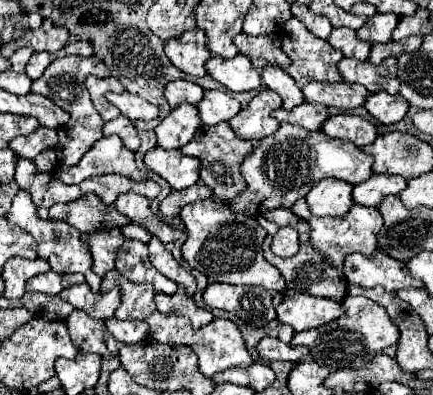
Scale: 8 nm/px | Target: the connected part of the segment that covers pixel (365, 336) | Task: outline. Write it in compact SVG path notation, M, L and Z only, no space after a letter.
M347 296L343 300L343 306L345 306L345 312L337 320L313 330L299 332L291 340L293 346L299 346L299 344L307 346L313 360L319 364L325 364L333 372L341 368L363 368L369 358L373 358L375 354L381 354L383 348L393 346L399 340L399 330L391 322L383 306L375 304L373 300L365 296Z

